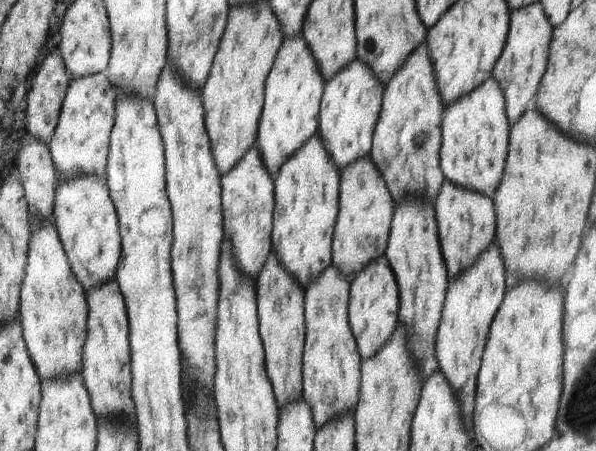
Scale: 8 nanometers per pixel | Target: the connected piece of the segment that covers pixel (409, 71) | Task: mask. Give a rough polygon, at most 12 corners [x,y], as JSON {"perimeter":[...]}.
{"perimeter":[[427,39],[389,81],[370,154],[395,206],[437,202],[445,109]]}

